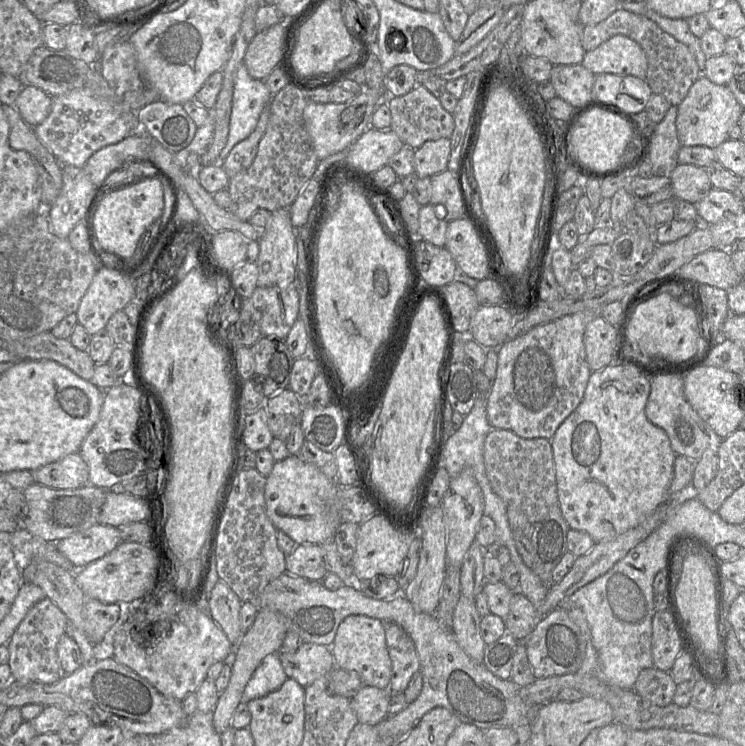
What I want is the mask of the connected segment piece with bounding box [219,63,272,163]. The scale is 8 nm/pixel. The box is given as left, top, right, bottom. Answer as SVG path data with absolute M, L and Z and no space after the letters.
M241 64L235 79L228 139L219 155L222 163L231 150L255 130L260 114L271 102L272 94L265 80L252 78Z

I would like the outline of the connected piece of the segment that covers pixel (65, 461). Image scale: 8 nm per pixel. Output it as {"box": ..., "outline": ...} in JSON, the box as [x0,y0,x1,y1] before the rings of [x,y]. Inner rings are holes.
{"box":[30,452,88,489],"outline":[[[78,452],[30,473],[34,483],[54,489],[77,489],[88,484],[88,467]]]}

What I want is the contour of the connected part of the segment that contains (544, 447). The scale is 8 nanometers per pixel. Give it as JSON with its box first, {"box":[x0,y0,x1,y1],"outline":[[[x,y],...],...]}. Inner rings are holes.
{"box":[483,429,558,523],"outline":[[[492,429],[484,442],[483,458],[492,490],[506,503],[518,504],[530,523],[543,520],[551,506],[558,504],[555,464],[549,439],[525,439],[511,430]]]}

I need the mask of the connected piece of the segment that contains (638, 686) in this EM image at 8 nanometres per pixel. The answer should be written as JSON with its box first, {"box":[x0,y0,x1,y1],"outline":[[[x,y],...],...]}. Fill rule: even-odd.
{"box":[633,667,676,707],"outline":[[[651,667],[640,672],[633,690],[653,705],[664,707],[673,703],[676,687],[669,672]]]}

